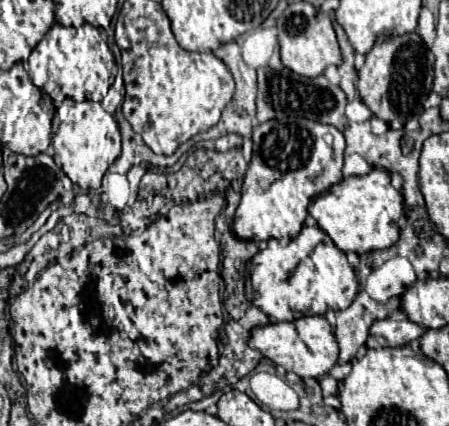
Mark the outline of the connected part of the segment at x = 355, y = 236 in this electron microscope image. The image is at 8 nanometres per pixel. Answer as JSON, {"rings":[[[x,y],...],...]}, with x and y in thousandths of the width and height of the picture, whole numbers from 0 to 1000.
{"rings":[[[829,394],[820,408],[775,413],[735,437],[722,455],[699,465],[686,484],[686,502],[762,592],[815,596],[829,587],[869,582],[886,563],[886,516],[900,502],[900,484],[895,455],[873,441],[864,404],[855,394]]]}

